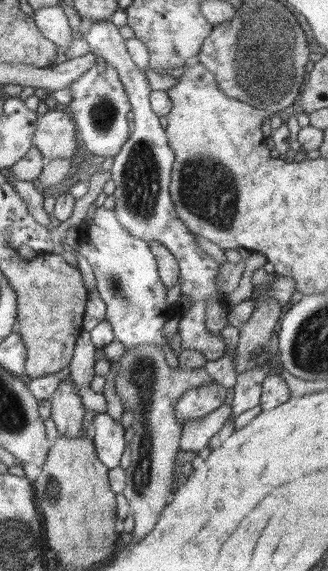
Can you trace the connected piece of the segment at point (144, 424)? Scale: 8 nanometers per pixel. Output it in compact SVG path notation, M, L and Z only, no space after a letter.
M141 344L125 348L118 362L119 369L113 379L115 393L121 399L124 411L131 413L131 427L127 436L131 463L125 469L127 479L122 494L126 497L135 520L133 542L140 543L156 527L161 511L174 498L175 456L181 449L179 440L182 428L175 416L175 403L185 391L211 384L214 380L204 367L189 369L179 365L175 368L169 366L163 351L157 345Z

